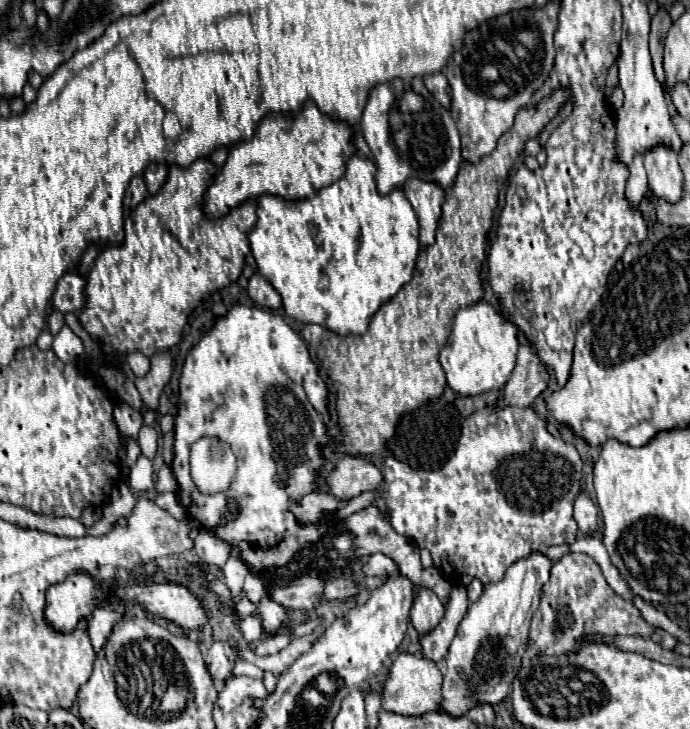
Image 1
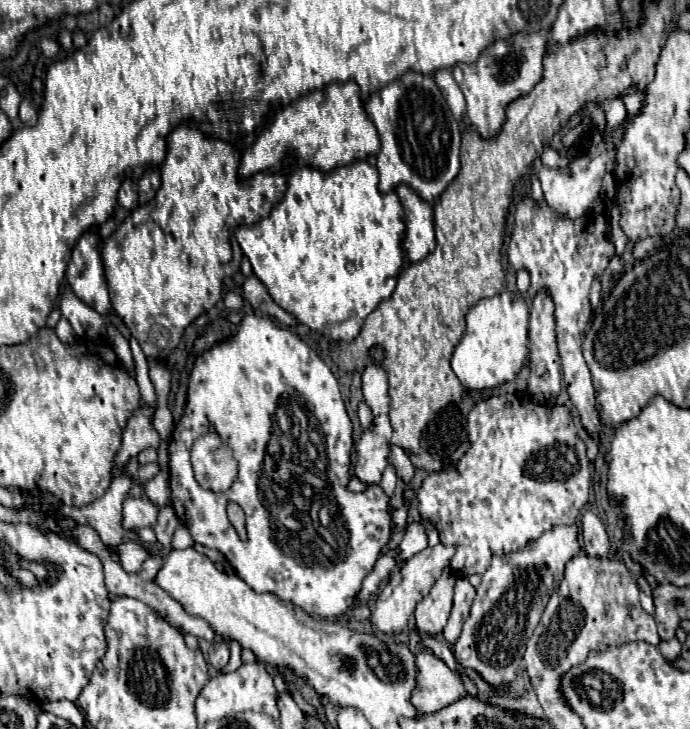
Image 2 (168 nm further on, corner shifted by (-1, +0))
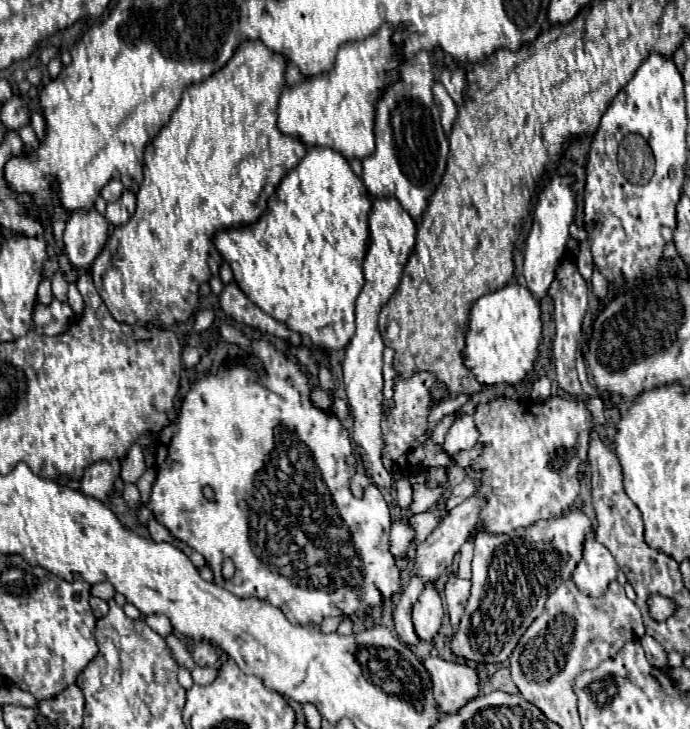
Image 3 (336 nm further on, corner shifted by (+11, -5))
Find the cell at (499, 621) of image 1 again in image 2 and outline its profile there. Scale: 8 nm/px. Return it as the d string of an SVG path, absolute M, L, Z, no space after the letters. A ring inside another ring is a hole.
M556 526L518 552L494 556L490 568L482 574L482 584L476 588L470 616L454 644L454 656L460 666L476 670L492 688L510 684L516 678L526 642L538 626L550 594L556 590L558 576L564 574L566 562L578 552L576 526Z

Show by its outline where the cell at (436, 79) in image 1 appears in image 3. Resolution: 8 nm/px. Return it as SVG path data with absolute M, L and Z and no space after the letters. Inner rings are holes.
M436 81L434 85L434 99L436 103L440 105L440 117L442 117L442 127L444 127L444 133L448 135L452 131L452 125L458 117L458 107L456 103L452 101L452 97L446 93L446 89L442 87L440 81Z

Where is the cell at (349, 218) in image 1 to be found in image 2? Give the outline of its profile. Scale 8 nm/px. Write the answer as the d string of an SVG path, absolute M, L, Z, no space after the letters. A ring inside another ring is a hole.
M358 160L354 164L348 164L348 166L342 166L342 168L336 168L332 170L330 174L322 174L314 168L294 168L292 174L288 176L288 184L286 184L286 192L284 192L284 198L272 208L270 216L252 224L252 226L240 226L236 228L234 236L238 240L238 244L242 246L242 252L248 256L250 264L252 264L252 270L254 274L262 280L262 284L268 288L270 296L274 298L274 302L284 308L288 314L292 314L300 324L308 326L310 330L316 330L320 332L322 336L330 338L330 340L340 340L340 342L352 342L358 334L360 334L360 328L366 320L368 314L372 314L380 300L386 300L388 296L392 296L394 288L396 288L396 280L402 272L402 266L404 266L404 232L406 232L406 224L404 224L404 210L402 210L402 204L398 200L398 196L394 192L388 192L388 194L380 194L378 190L378 170L374 166L370 166L368 162L364 160Z

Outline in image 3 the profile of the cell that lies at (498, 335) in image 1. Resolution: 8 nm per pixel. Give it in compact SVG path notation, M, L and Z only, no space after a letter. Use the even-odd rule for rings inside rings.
M508 283L506 287L488 293L474 303L466 339L466 365L472 367L478 383L518 383L534 369L538 345L542 341L540 315L540 301L532 297L528 287L518 283Z

